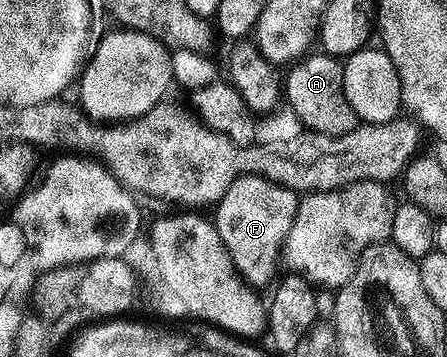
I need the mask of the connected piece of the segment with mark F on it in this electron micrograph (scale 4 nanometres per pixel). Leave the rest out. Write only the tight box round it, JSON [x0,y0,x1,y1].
[212,175,299,286]

